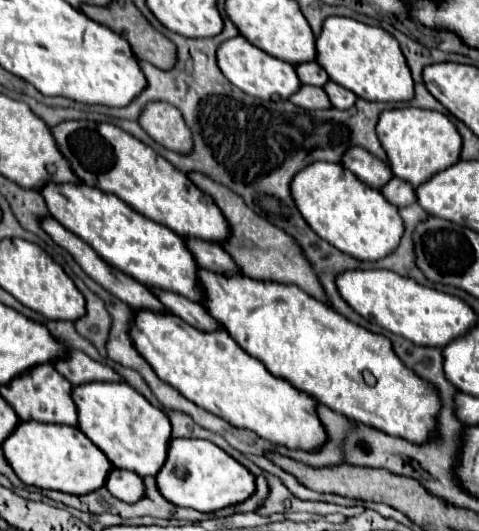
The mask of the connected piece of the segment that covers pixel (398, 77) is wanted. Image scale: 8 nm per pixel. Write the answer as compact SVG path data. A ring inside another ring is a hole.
M332 16L324 22L316 42L316 62L328 72L330 80L352 90L364 100L376 102L406 102L414 96L414 80L398 40L380 26L368 26L354 18Z

